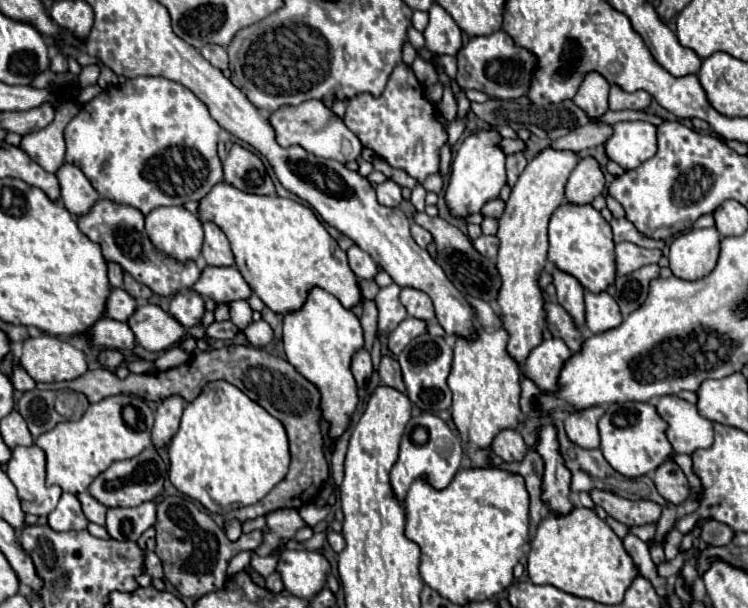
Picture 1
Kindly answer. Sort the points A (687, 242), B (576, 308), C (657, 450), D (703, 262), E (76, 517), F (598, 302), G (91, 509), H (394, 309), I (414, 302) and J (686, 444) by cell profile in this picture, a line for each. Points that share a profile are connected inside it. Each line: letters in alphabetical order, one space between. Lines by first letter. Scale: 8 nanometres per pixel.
A D
B
C
E
F
G
H
I
J

